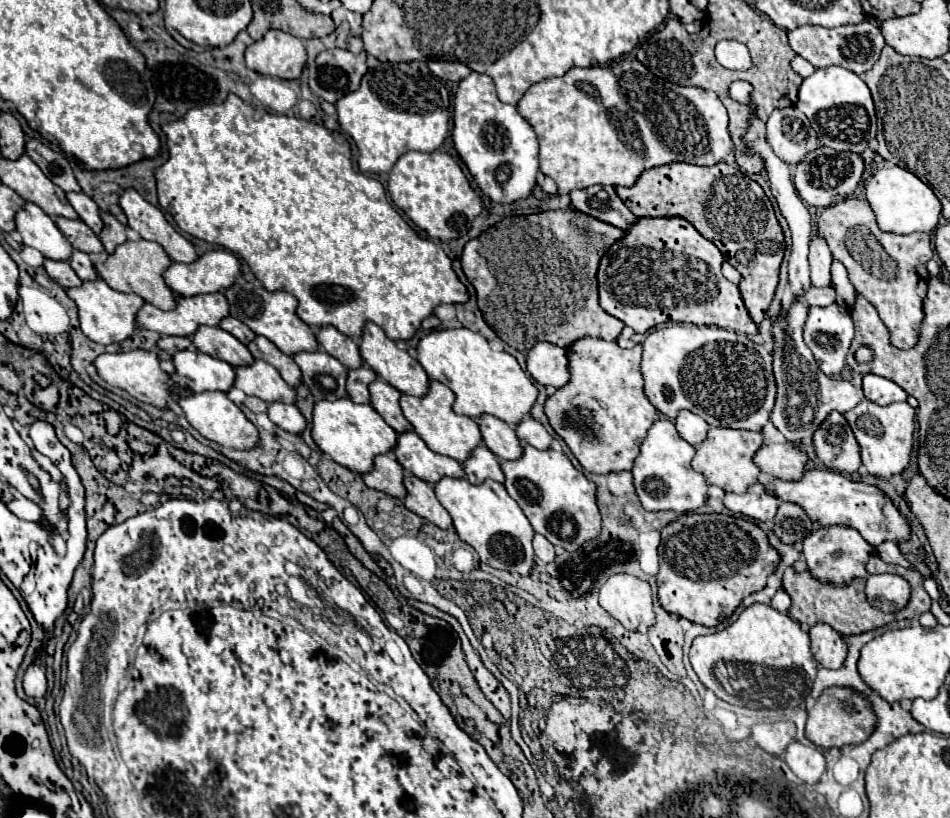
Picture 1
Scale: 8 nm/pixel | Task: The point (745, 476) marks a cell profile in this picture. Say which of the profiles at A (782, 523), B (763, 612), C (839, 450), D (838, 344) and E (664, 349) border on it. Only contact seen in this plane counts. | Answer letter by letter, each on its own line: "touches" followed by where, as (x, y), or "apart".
A: apart
B: apart
C: apart
D: apart
E: touches (735, 428)

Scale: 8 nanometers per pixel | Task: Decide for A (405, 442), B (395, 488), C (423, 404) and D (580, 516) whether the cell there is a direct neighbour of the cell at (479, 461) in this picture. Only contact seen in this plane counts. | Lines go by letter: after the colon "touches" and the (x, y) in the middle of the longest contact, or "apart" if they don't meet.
A: touches (463, 470)
B: apart
C: touches (470, 452)
D: touches (502, 470)

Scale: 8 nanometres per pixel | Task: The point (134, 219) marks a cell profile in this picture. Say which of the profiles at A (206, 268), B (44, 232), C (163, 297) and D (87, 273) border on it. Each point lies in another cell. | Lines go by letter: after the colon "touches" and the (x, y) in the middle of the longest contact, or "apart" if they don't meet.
A: touches (186, 262)
B: apart
C: touches (160, 246)
D: apart

